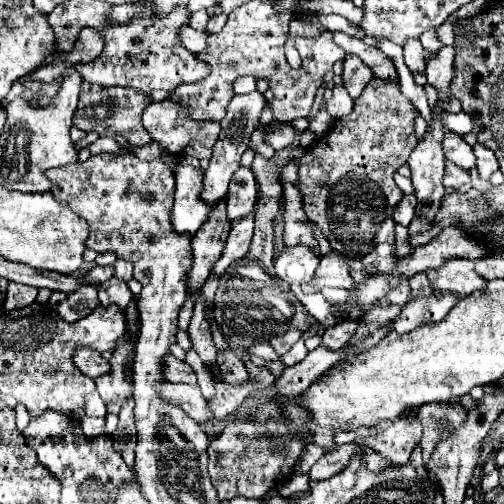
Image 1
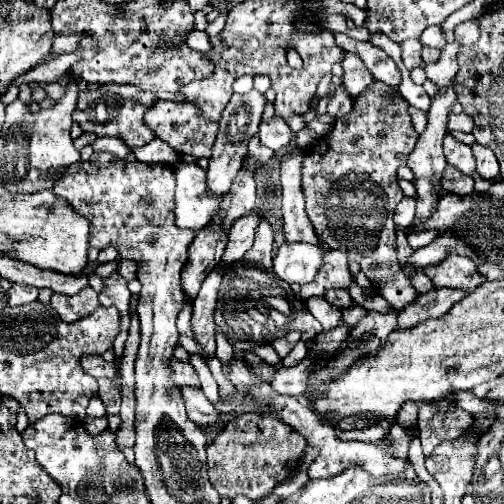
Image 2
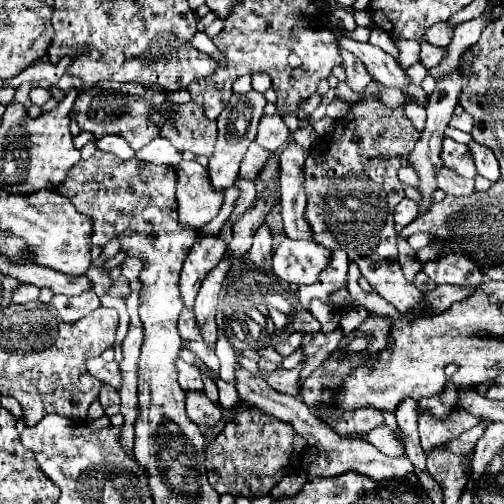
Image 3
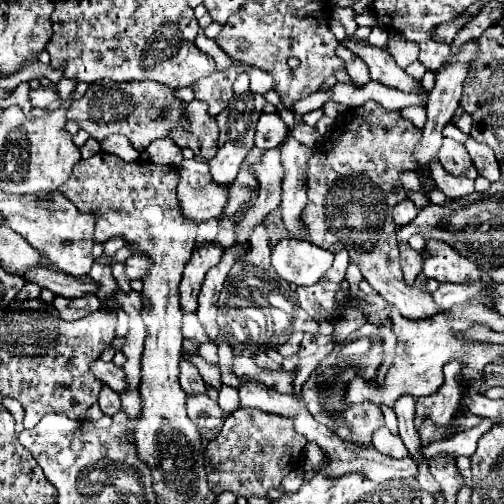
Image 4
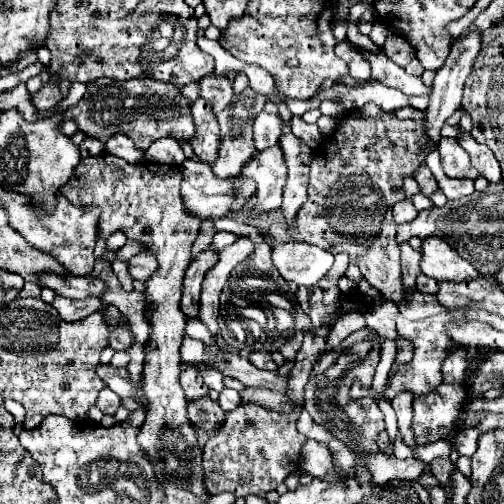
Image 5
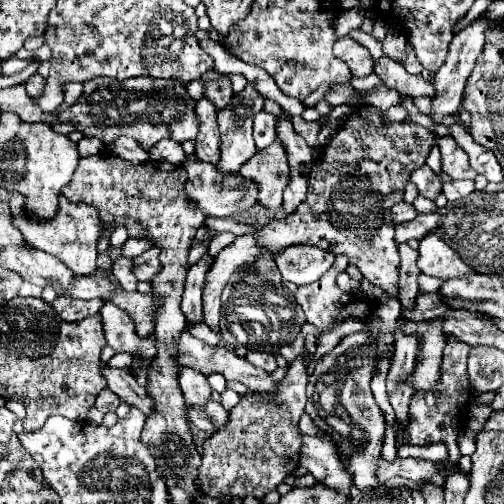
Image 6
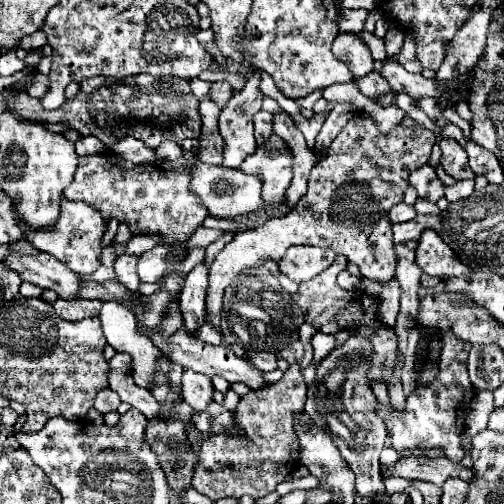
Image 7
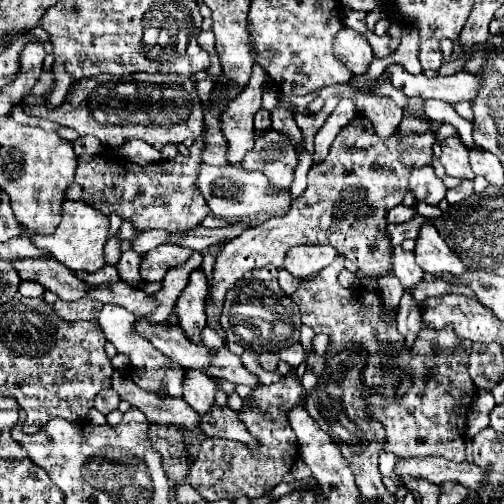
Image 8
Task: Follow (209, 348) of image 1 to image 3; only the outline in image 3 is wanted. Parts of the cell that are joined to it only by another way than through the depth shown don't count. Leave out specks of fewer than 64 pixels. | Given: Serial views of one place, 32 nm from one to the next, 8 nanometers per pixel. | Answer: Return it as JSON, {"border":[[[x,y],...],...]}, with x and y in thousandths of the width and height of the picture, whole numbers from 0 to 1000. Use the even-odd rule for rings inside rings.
{"border":[[[444,512],[429,532],[421,532],[421,540],[413,540],[413,548],[405,552],[405,563],[389,587],[389,603],[385,603],[385,623],[389,623],[389,643],[401,655],[405,679],[425,690],[429,687],[429,667],[433,667],[433,651],[429,651],[429,599],[433,599],[433,579],[440,571],[440,556],[448,548],[448,540],[456,536],[460,516]]]}

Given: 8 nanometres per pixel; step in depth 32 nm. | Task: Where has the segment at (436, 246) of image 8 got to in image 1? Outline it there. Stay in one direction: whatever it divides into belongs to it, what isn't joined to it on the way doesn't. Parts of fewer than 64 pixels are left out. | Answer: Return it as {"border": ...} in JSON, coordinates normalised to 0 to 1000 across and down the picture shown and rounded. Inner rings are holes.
{"border":[[[893,516],[881,532],[849,540],[849,556],[865,579],[897,579],[917,591],[964,571],[964,556],[940,540],[940,520],[933,516]]]}

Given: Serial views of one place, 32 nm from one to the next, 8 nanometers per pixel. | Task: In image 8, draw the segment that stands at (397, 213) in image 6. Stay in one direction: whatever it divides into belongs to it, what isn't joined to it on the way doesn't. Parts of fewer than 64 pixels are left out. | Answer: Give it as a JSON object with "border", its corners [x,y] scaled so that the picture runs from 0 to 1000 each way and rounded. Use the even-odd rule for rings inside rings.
{"border":[[[794,405],[794,409],[778,413],[766,433],[770,433],[770,444],[794,444],[794,440],[810,440],[813,433],[821,433],[821,425],[825,425],[825,421],[821,421],[813,409]]]}

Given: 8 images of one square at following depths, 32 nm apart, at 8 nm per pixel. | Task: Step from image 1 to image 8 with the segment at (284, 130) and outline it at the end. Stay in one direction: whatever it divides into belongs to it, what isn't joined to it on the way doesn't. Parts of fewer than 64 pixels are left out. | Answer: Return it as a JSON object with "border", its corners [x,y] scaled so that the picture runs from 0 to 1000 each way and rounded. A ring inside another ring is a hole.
{"border":[[[528,218],[508,222],[508,230],[504,230],[504,258],[508,258],[512,270],[524,266],[528,258],[536,258],[536,246],[540,246],[540,238],[536,238],[536,226]]]}

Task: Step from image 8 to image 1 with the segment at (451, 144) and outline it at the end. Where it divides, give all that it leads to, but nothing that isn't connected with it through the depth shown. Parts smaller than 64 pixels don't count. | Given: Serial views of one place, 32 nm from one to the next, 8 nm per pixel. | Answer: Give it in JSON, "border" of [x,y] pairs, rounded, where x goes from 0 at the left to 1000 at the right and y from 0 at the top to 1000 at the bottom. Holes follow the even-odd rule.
{"border":[[[881,262],[877,294],[885,302],[885,317],[909,325],[921,337],[933,337],[944,325],[944,310],[937,302],[937,290],[929,290],[913,266],[905,262]]]}

